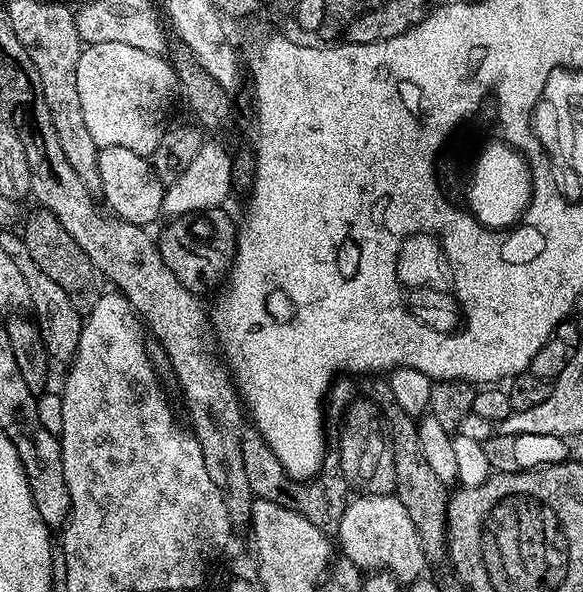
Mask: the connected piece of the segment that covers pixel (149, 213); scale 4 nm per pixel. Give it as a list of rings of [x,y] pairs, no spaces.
[[[101,147],[99,149],[99,186],[103,191],[102,202],[116,219],[123,219],[138,227],[150,228],[155,218],[160,218],[163,210],[165,184],[159,178],[148,156],[133,153],[133,149]]]

